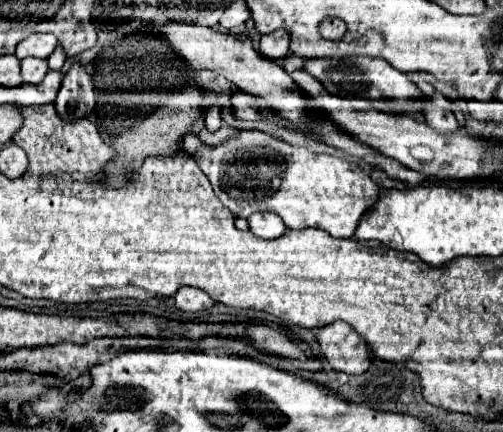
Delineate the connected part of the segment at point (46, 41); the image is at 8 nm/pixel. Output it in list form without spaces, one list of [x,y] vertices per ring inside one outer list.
[[[32,35],[28,39],[24,39],[18,49],[16,49],[16,57],[18,59],[26,59],[26,57],[38,57],[38,59],[48,59],[50,53],[58,47],[58,39],[54,35]]]

